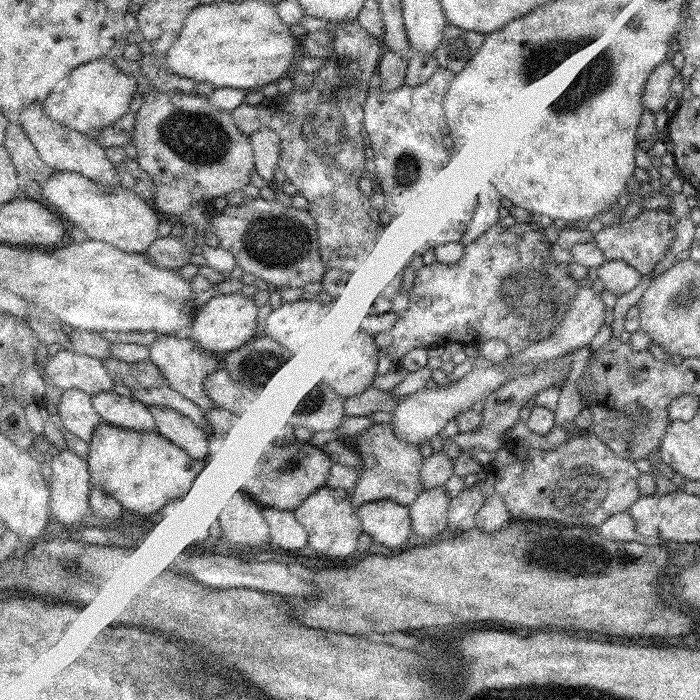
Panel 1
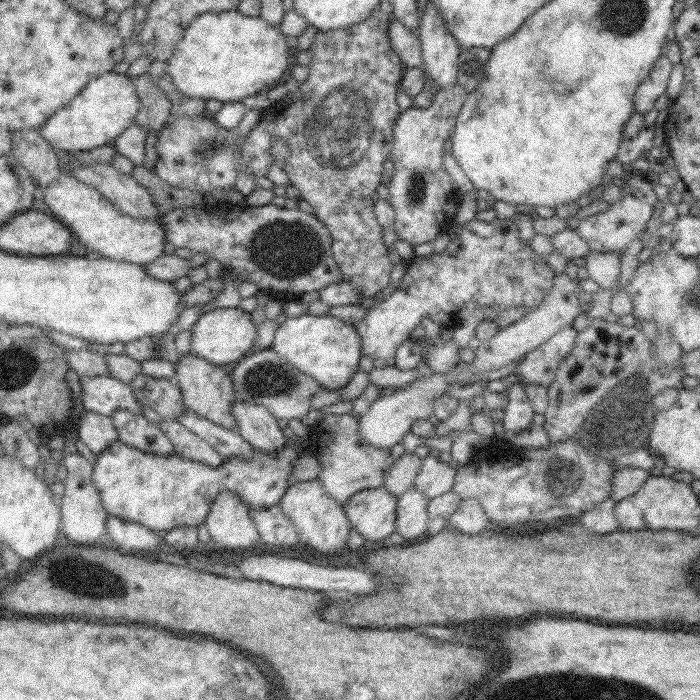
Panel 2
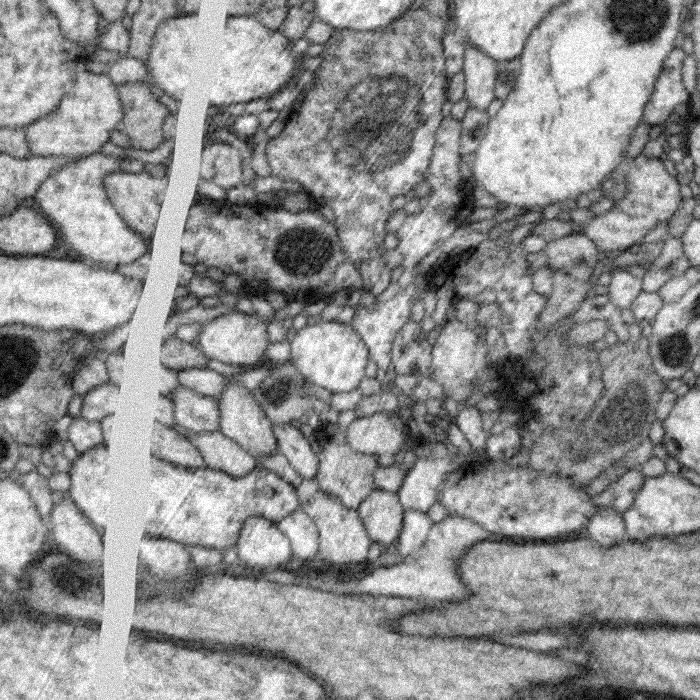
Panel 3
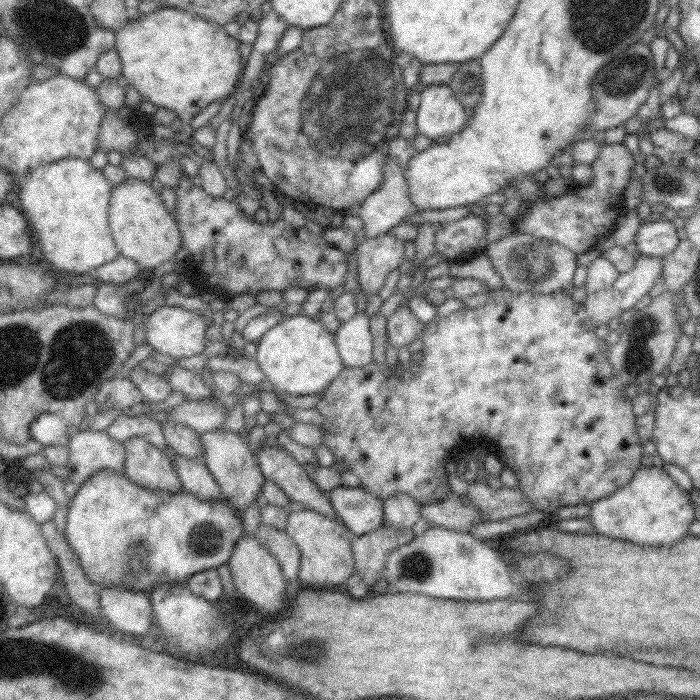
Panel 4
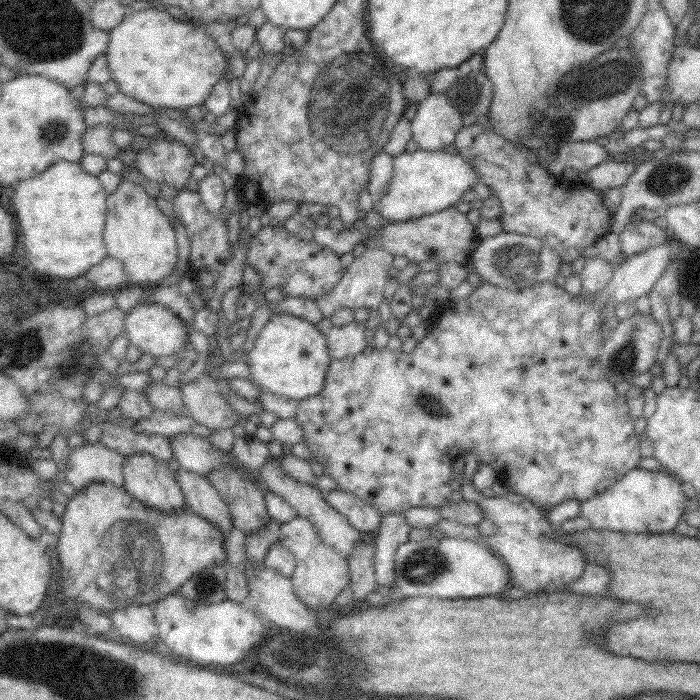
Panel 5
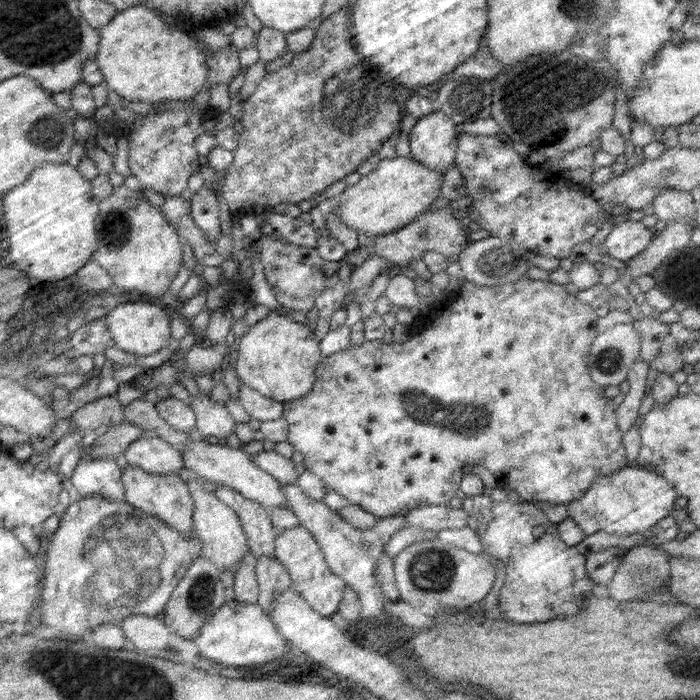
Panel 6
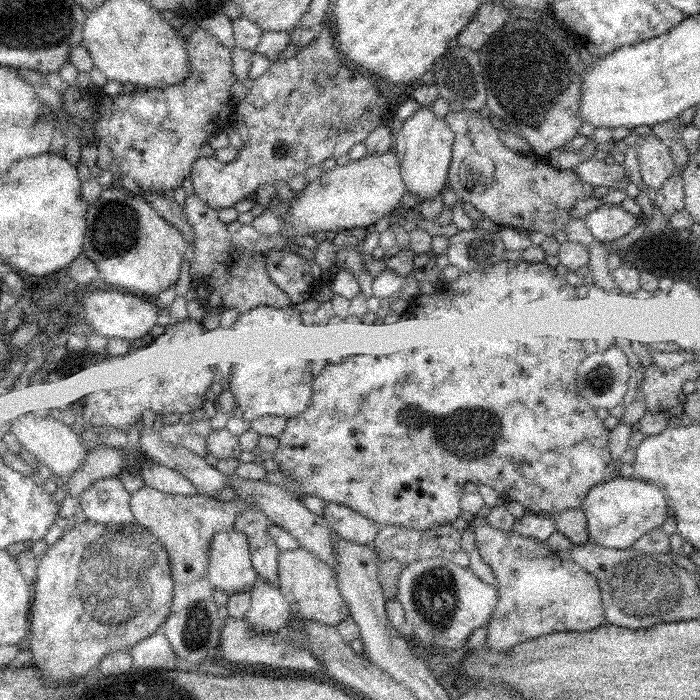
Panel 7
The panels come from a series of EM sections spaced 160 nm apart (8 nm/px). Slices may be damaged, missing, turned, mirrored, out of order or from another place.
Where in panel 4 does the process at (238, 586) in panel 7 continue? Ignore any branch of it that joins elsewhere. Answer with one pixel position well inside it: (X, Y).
(193, 476)

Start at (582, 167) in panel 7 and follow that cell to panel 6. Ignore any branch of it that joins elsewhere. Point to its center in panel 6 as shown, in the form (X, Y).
(681, 169)

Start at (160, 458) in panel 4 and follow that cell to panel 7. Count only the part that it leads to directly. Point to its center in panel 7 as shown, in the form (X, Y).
(184, 523)

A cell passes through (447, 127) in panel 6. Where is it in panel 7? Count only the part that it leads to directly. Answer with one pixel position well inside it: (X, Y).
(425, 146)

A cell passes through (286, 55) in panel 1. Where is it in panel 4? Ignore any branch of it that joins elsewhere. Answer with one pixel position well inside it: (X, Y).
(179, 61)

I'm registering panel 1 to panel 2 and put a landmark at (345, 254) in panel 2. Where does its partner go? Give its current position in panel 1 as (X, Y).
(335, 245)

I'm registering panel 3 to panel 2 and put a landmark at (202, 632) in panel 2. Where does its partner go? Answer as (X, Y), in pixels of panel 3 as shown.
(222, 635)

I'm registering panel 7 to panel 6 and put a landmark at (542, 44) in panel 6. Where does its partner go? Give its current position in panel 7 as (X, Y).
(540, 28)

